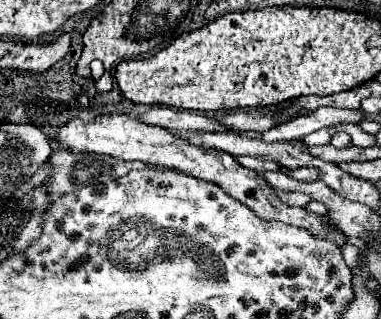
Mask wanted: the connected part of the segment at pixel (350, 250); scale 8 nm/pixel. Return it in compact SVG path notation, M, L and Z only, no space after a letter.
M351 244L344 245L341 249L347 265L355 269L359 264L359 249Z

